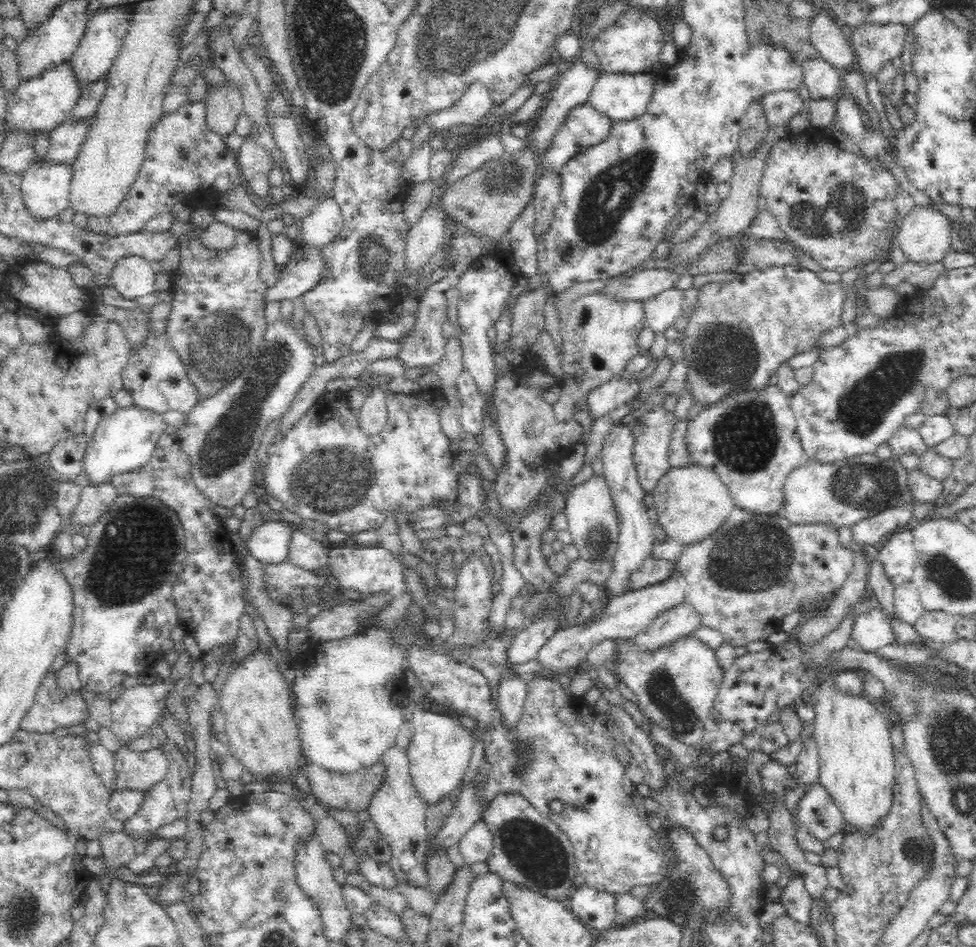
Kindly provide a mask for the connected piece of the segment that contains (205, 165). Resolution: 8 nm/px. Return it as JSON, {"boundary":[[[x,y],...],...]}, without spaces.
{"boundary":[[[187,99],[184,106],[159,119],[150,130],[145,159],[126,196],[108,216],[86,216],[90,229],[112,236],[135,233],[154,215],[170,211],[181,197],[180,202],[192,207],[217,206],[220,197],[245,185],[236,155],[228,149],[225,138],[207,126],[204,100]]]}

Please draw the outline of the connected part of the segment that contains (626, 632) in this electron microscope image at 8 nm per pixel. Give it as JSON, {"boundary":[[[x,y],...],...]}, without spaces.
{"boundary":[[[734,507],[730,511],[730,516],[724,520],[724,524],[720,528],[716,529],[716,532],[712,532],[708,538],[705,538],[702,542],[696,544],[690,544],[688,546],[683,546],[680,556],[677,556],[673,560],[673,569],[668,575],[668,578],[661,580],[660,582],[649,584],[640,588],[640,590],[628,591],[622,593],[621,595],[616,595],[610,598],[610,603],[608,604],[606,611],[598,616],[590,618],[587,622],[578,622],[574,626],[569,626],[564,623],[554,634],[548,639],[548,642],[537,652],[536,660],[542,666],[542,670],[538,674],[546,676],[555,676],[558,673],[572,673],[575,671],[578,666],[581,664],[581,660],[586,658],[587,652],[590,652],[590,649],[598,644],[602,639],[615,639],[615,640],[625,640],[631,639],[633,636],[636,636],[641,630],[644,630],[659,614],[662,612],[671,610],[672,608],[688,605],[700,615],[700,624],[708,628],[713,628],[717,630],[723,638],[724,644],[729,644],[730,646],[747,646],[749,642],[752,641],[766,641],[770,632],[778,632],[781,628],[783,619],[787,615],[792,614],[808,614],[813,610],[820,610],[820,606],[824,605],[827,602],[830,602],[833,596],[842,588],[842,584],[846,582],[848,575],[854,570],[854,557],[855,554],[852,551],[850,546],[842,546],[840,544],[840,538],[838,537],[839,527],[834,526],[833,524],[792,524],[788,522],[785,518],[780,517],[775,513],[766,513],[760,514],[755,512],[748,512],[740,507]]]}

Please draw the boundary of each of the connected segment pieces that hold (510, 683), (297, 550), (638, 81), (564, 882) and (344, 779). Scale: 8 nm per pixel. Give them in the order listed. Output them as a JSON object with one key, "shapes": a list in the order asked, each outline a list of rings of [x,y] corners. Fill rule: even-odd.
{"shapes":[[[[517,675],[501,678],[498,683],[498,704],[504,723],[509,727],[516,725],[523,709],[528,689],[528,678]]],[[[292,526],[286,561],[306,570],[316,572],[328,565],[328,550],[324,543],[312,539],[302,528]]],[[[601,71],[597,74],[596,82],[587,102],[598,112],[611,118],[612,122],[623,121],[628,123],[646,112],[655,86],[656,72],[654,71],[636,74],[614,74]]],[[[518,794],[496,796],[490,807],[483,811],[483,822],[492,835],[492,851],[486,860],[490,872],[495,873],[505,883],[537,892],[550,900],[560,901],[574,894],[577,889],[574,879],[578,871],[572,842],[552,820],[542,817],[528,800]]],[[[382,761],[371,764],[363,770],[354,772],[336,772],[328,770],[316,763],[308,762],[304,767],[304,773],[310,783],[310,790],[318,802],[330,807],[330,809],[349,810],[358,812],[367,810],[370,800],[383,781],[385,766]]]]}

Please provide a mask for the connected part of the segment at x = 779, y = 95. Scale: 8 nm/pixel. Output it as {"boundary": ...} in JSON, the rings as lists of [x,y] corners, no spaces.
{"boundary":[[[798,91],[772,92],[759,101],[768,127],[775,129],[788,128],[789,122],[796,114],[801,113],[803,101]]]}

